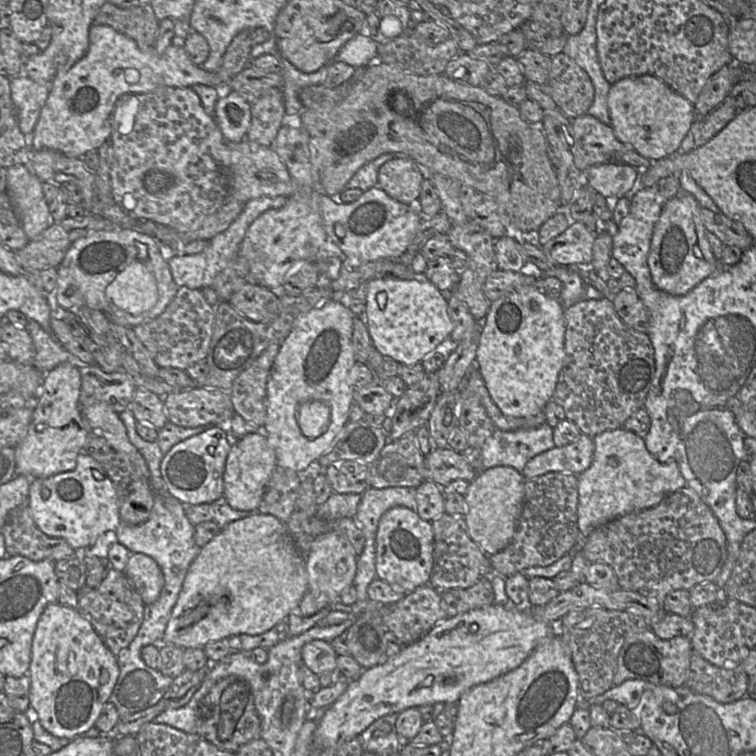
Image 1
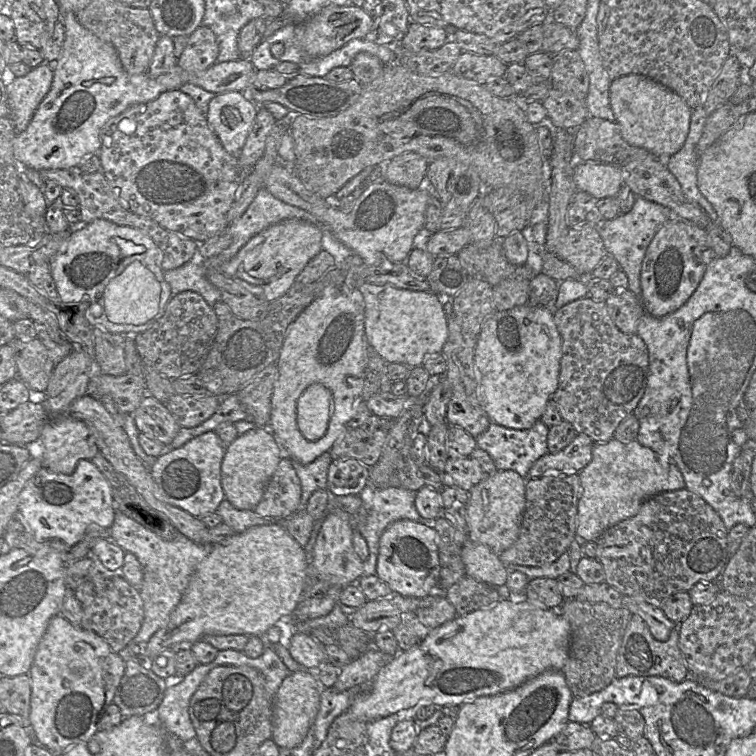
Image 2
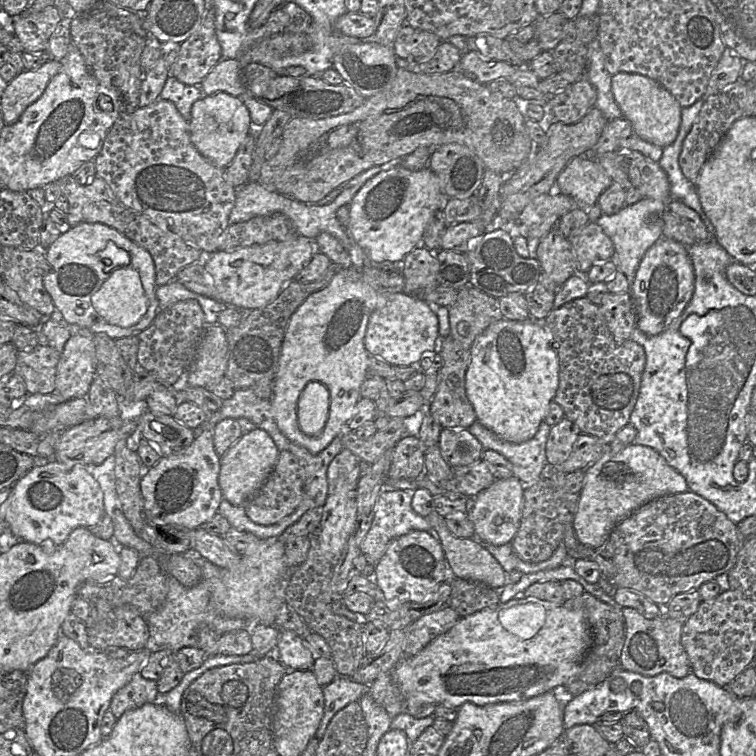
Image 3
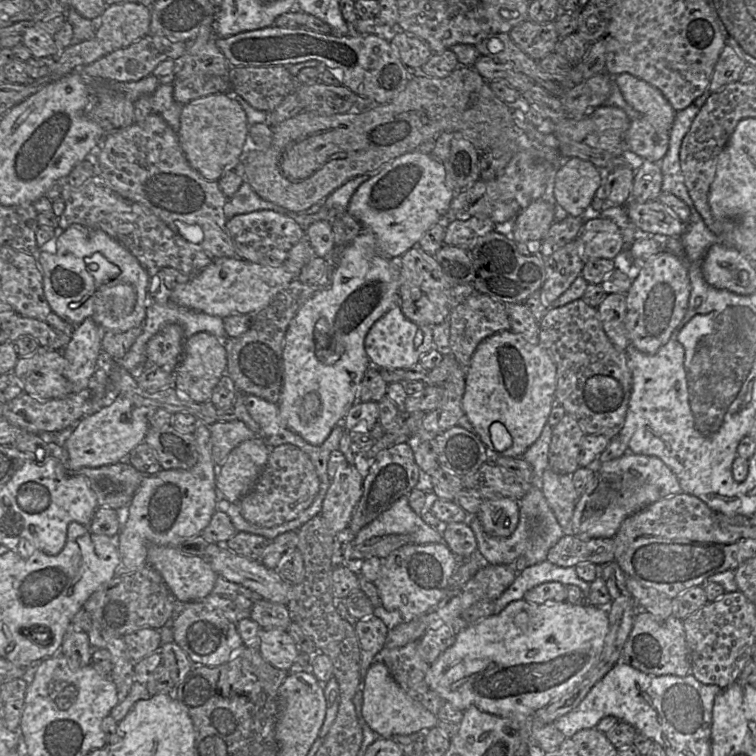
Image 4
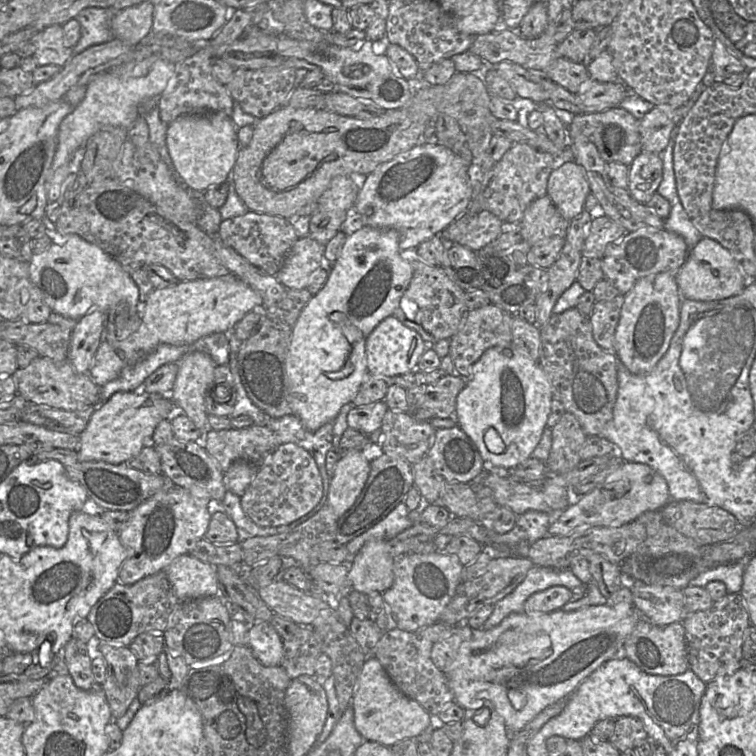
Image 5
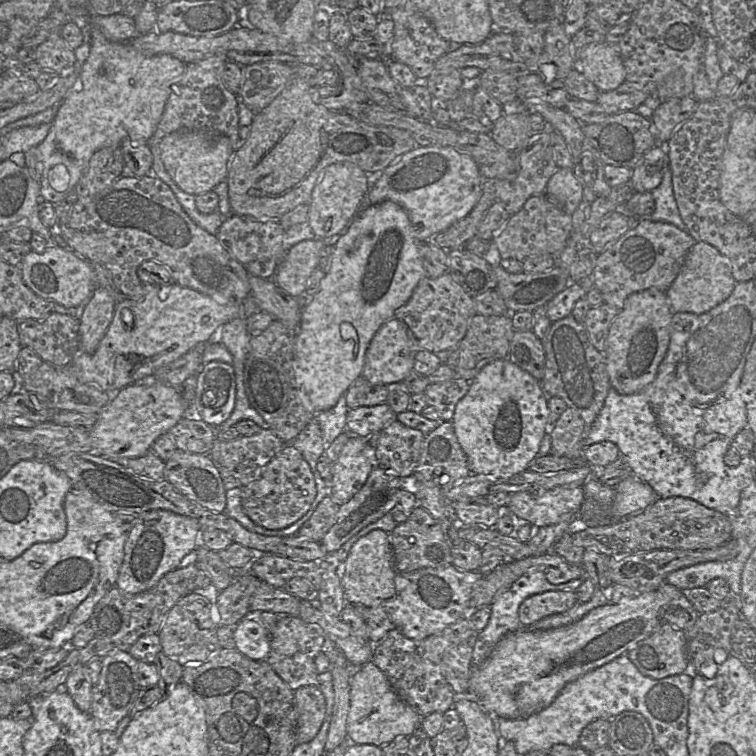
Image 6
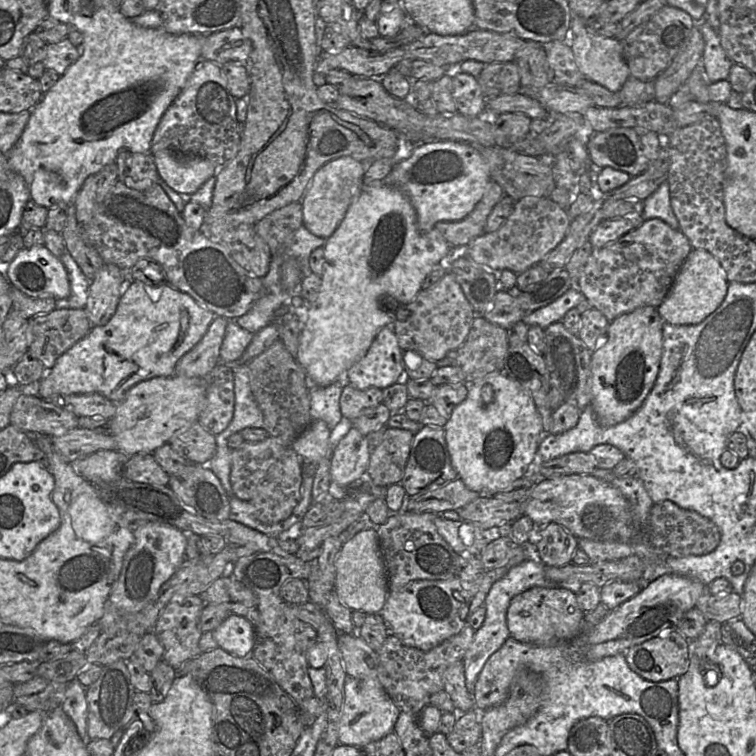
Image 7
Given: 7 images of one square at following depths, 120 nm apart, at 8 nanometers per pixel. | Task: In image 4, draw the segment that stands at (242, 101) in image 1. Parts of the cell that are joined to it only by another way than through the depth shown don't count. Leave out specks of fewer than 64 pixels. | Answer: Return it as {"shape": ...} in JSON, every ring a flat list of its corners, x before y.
{"shape":[[215,93,184,105,177,132,180,146,190,166,208,181,218,181,223,173,243,154,249,131,241,105,226,94]]}

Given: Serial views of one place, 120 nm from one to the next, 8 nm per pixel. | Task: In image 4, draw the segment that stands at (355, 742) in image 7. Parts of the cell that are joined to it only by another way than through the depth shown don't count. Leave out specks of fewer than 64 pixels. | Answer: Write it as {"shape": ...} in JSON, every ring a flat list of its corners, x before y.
{"shape":[[375,660,369,667,365,679,363,689,363,703,362,703,362,716,367,725,376,733,380,738,391,738,395,735,410,735,417,732,426,732,431,728,437,726,439,720,436,715,431,713,419,702,413,700,394,680,389,672,387,666,378,660]]}

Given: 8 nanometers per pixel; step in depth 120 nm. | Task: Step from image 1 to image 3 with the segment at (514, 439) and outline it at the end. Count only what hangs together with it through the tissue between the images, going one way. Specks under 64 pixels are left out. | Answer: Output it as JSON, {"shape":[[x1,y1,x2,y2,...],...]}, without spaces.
{"shape":[[474,422,469,432,477,438,484,449,503,455,512,464,513,476,525,486,535,484,543,475,551,474,546,457,546,444,551,426,542,422,534,437,523,443,512,443,501,439,480,422]]}

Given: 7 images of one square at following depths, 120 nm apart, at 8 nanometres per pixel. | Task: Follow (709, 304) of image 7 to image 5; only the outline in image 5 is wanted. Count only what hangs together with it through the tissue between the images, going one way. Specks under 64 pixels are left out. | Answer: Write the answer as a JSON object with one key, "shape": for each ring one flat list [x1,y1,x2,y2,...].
{"shape":[[702,237,675,273,675,279,683,298,710,302,740,294,745,288,746,276,727,249,713,239]]}

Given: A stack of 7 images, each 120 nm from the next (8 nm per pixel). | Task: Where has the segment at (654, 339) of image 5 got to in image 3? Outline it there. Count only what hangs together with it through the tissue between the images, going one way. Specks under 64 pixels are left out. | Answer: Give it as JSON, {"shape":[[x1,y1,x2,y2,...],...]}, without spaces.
{"shape":[[665,237,658,239,642,258,630,290,637,314,636,327,649,336,666,330,689,303,694,282,695,274,687,247]]}

